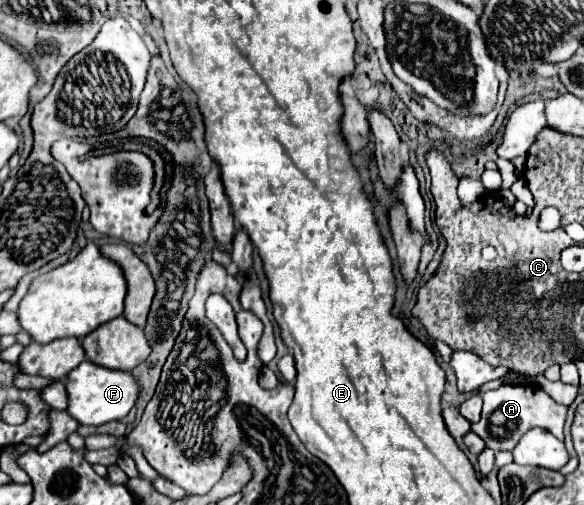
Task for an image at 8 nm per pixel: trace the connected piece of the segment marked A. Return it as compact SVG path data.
M500 385L494 391L482 393L484 399L484 409L482 409L482 419L472 425L472 431L484 439L484 443L494 449L514 449L516 441L532 427L542 427L548 429L552 435L562 439L562 427L566 419L566 407L556 403L546 391L534 385Z

